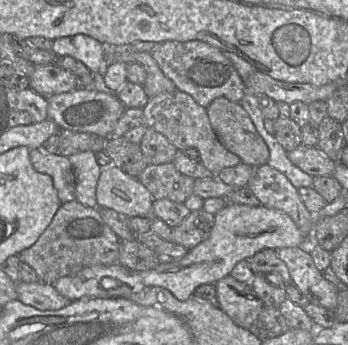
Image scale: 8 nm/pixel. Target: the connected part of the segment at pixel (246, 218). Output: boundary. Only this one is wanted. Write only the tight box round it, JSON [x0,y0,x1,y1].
[134,203,307,300]

